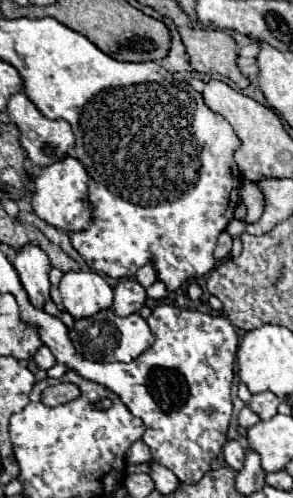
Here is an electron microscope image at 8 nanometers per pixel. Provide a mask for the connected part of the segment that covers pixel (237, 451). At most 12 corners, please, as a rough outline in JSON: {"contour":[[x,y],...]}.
{"contour":[[240,441],[224,445],[224,461],[234,471],[242,469],[244,447]]}

